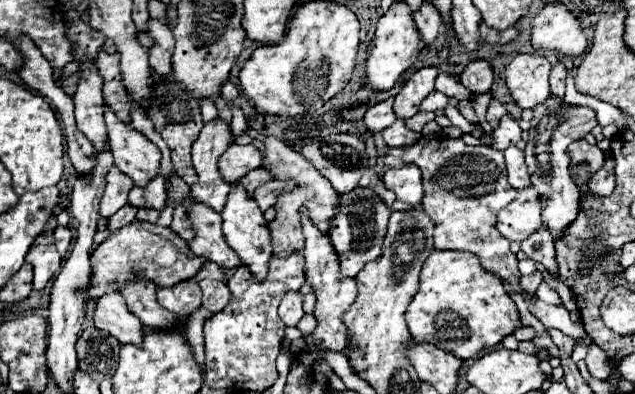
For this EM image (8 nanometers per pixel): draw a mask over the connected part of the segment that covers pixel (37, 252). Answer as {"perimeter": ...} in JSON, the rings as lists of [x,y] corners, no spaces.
{"perimeter":[[[51,215],[43,229],[43,235],[35,239],[35,243],[31,245],[31,251],[25,257],[25,261],[33,265],[33,271],[35,271],[33,287],[37,291],[41,291],[49,283],[53,273],[57,273],[57,269],[61,267],[61,255],[57,253],[57,247],[51,241],[51,235],[45,235],[45,233],[53,233],[55,227],[57,227],[57,217]]]}

